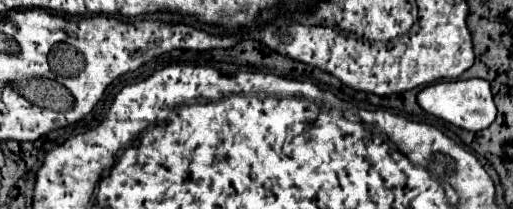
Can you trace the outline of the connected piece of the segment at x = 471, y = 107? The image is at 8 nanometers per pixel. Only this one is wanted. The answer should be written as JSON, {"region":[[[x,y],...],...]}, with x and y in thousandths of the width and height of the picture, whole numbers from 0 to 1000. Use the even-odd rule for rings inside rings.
{"region":[[[891,378],[891,388],[848,397],[848,407],[828,416],[813,455],[813,483],[832,541],[840,541],[840,550],[848,550],[871,589],[883,589],[899,617],[910,617],[910,627],[949,617],[965,579],[965,550],[969,550],[957,407],[945,378],[903,378],[903,388]]]}

